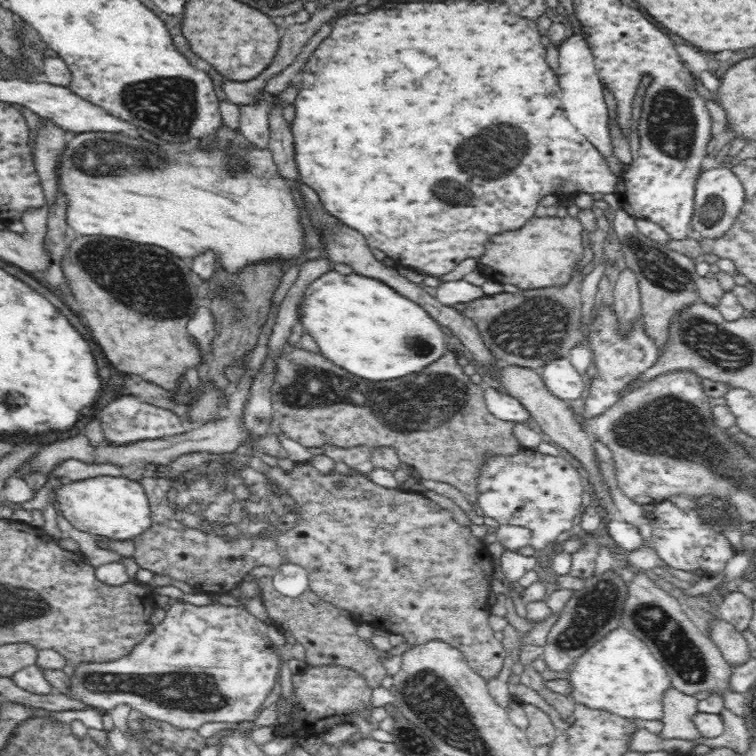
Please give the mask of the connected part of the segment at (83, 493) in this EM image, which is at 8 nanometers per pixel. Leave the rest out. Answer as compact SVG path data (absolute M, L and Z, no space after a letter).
M99 476L70 481L57 489L56 493L58 512L82 532L107 537L112 541L131 541L151 528L149 500L139 481L124 476Z

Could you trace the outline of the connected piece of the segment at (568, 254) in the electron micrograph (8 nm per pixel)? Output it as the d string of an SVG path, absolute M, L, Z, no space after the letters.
M567 215L565 218L547 216L530 216L520 228L504 230L492 235L484 248L484 254L478 258L479 268L490 280L502 284L514 284L522 290L541 289L567 285L573 276L575 266L584 258L582 247L582 223L579 219Z

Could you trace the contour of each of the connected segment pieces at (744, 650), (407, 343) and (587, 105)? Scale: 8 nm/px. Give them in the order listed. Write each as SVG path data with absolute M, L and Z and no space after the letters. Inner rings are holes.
M720 620L711 628L711 639L720 649L726 662L732 666L744 665L750 660L750 648L741 631L726 621Z
M329 270L324 276L314 280L312 286L305 290L302 303L298 306L298 318L303 330L317 342L323 356L330 358L350 374L366 380L391 381L420 372L448 351L448 345L444 341L444 327L431 315L428 316L426 309L422 310L416 302L400 296L390 286L356 273L341 275L338 271Z
M572 34L566 38L558 50L557 85L561 89L561 104L569 122L574 125L604 156L618 177L625 164L621 163L611 145L609 109L604 102L604 94L597 76L594 58L589 44L582 35Z

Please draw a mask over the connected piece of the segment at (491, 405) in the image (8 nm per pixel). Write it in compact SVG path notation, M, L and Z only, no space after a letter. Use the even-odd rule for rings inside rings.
M484 386L482 399L484 399L484 405L486 405L488 412L500 420L526 423L531 418L528 410L517 398L508 393L503 394L496 388Z

